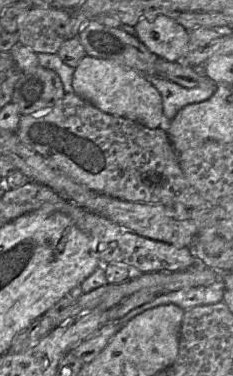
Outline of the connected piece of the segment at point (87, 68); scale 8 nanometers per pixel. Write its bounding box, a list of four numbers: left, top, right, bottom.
[72,55,165,129]

